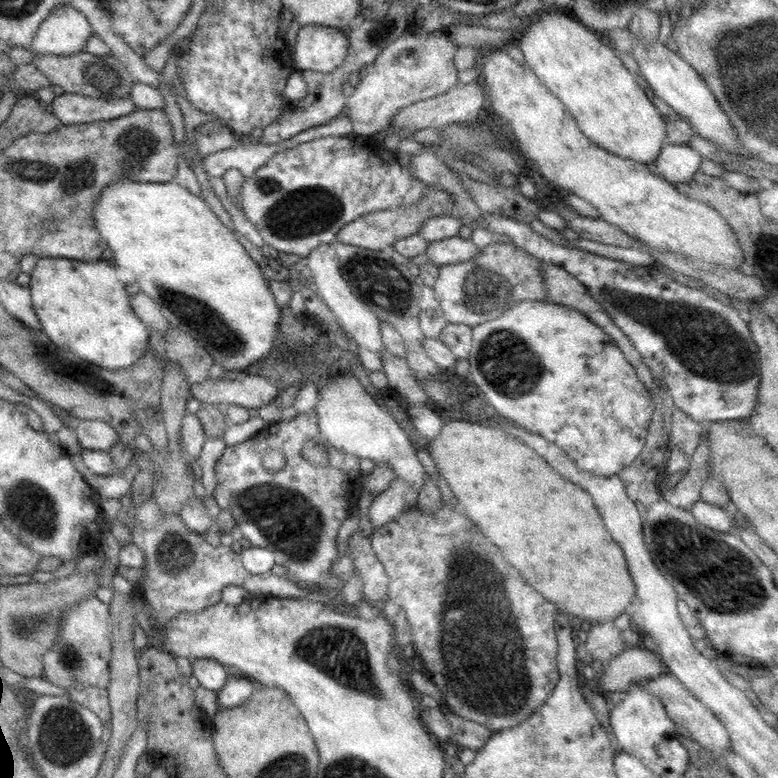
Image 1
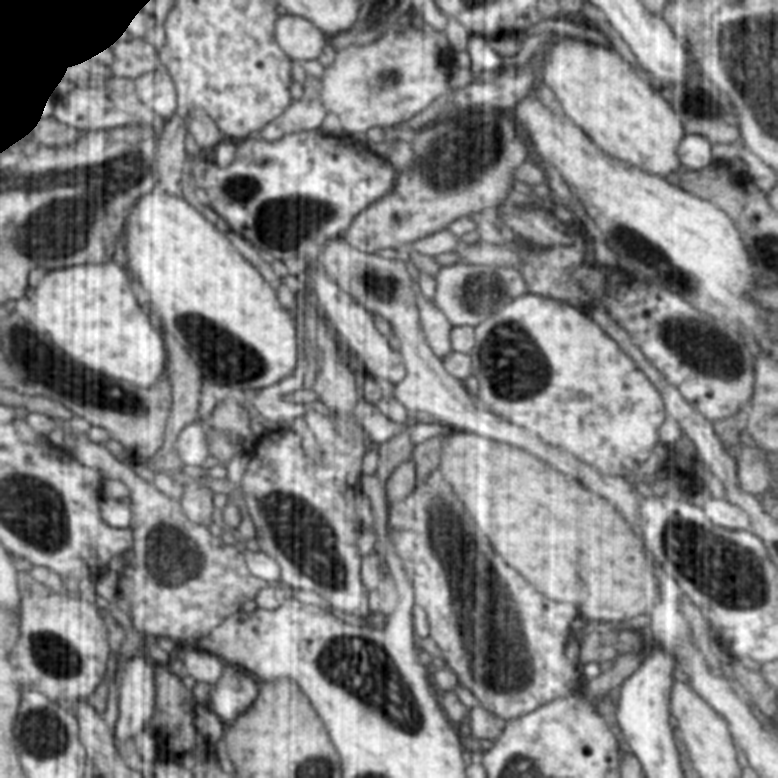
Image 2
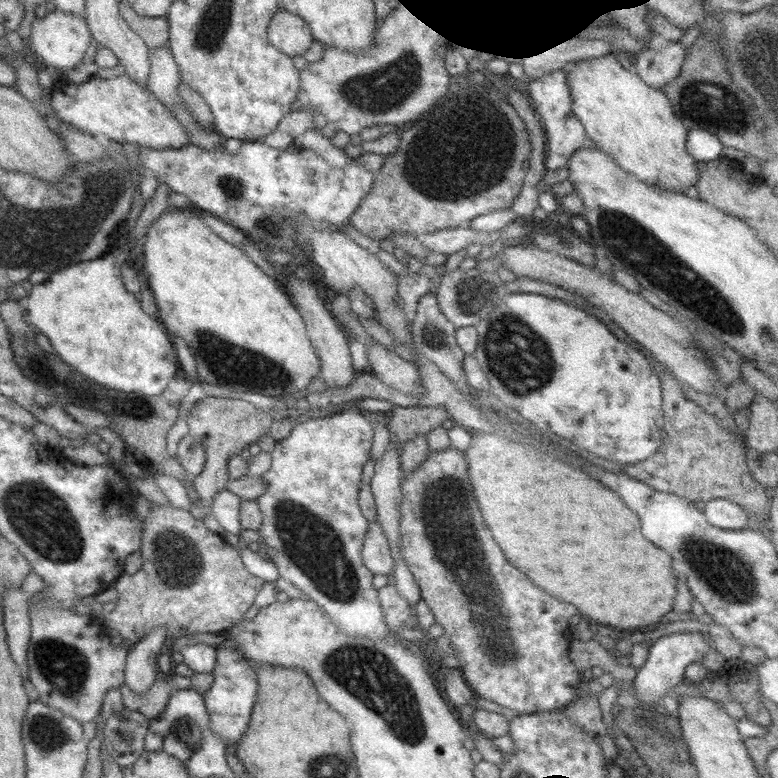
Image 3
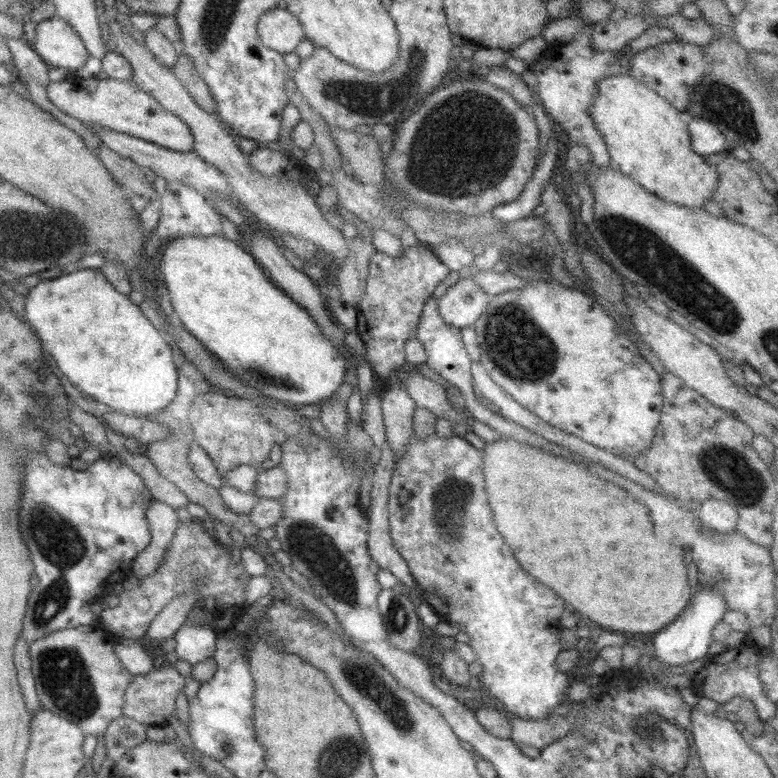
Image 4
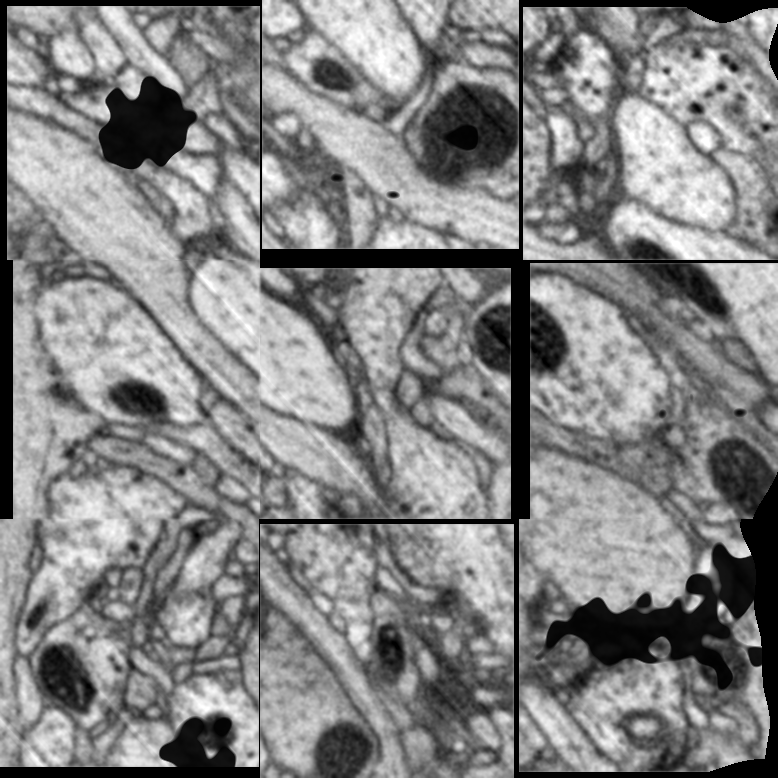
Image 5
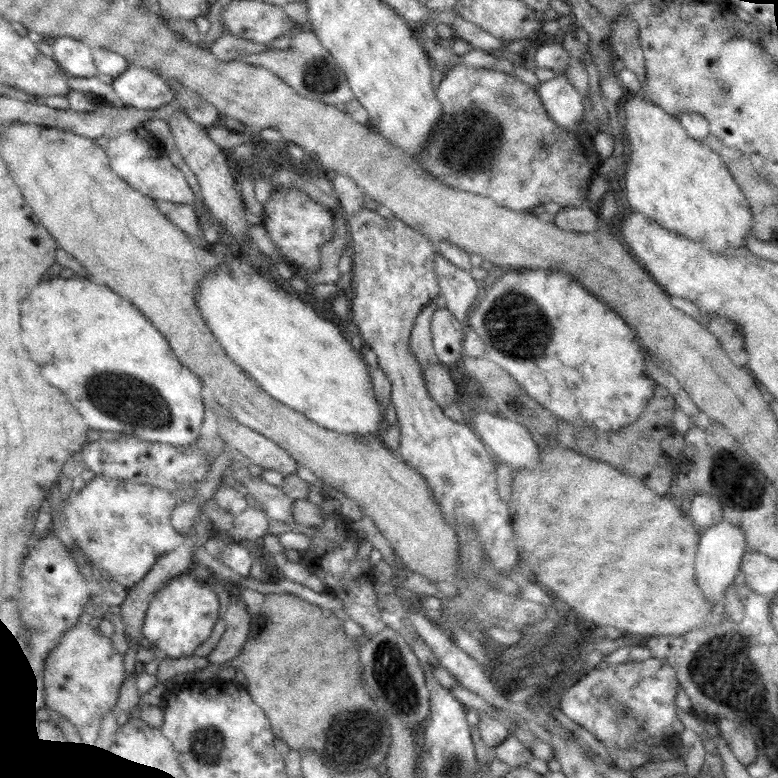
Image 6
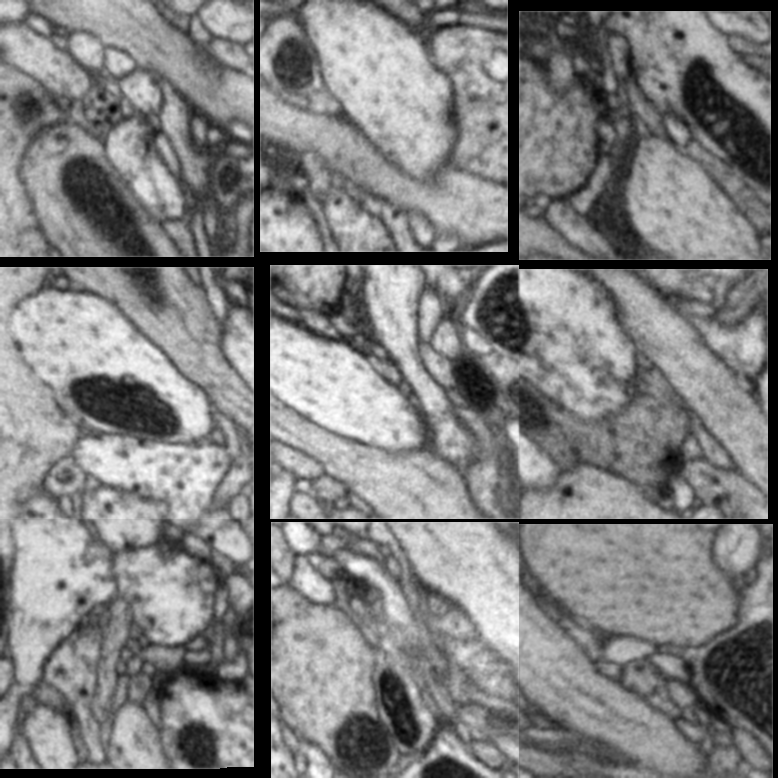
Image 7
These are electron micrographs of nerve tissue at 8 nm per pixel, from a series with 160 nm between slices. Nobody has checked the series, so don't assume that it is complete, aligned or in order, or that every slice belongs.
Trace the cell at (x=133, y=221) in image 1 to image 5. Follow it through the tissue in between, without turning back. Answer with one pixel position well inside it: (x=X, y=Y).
(x=262, y=342)

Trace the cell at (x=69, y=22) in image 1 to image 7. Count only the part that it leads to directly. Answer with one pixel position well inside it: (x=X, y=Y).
(x=84, y=48)

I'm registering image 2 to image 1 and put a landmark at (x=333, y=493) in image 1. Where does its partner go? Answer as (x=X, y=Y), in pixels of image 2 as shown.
(x=333, y=498)

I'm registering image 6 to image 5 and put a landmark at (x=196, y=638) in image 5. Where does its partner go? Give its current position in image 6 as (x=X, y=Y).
(x=196, y=650)

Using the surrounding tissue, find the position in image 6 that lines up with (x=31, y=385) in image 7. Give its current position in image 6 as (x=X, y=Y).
(x=37, y=381)

